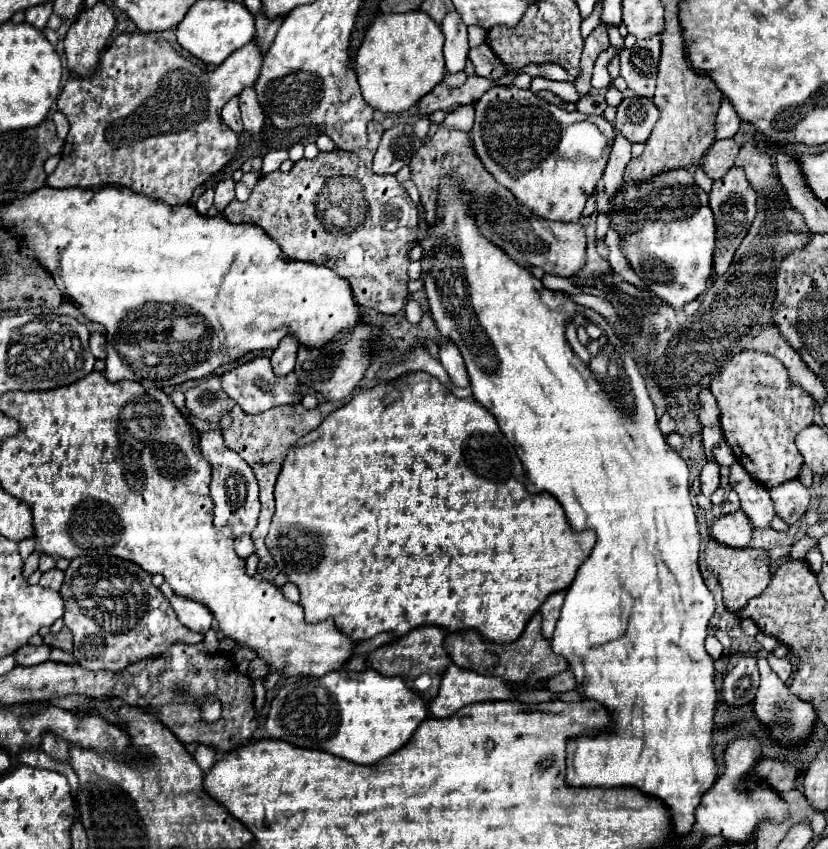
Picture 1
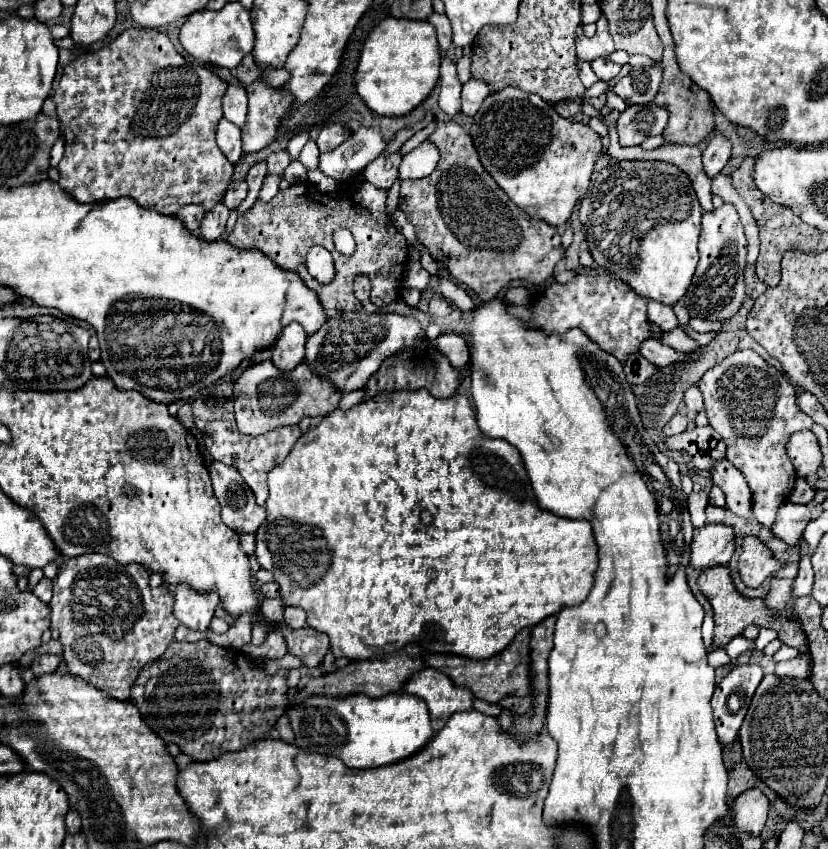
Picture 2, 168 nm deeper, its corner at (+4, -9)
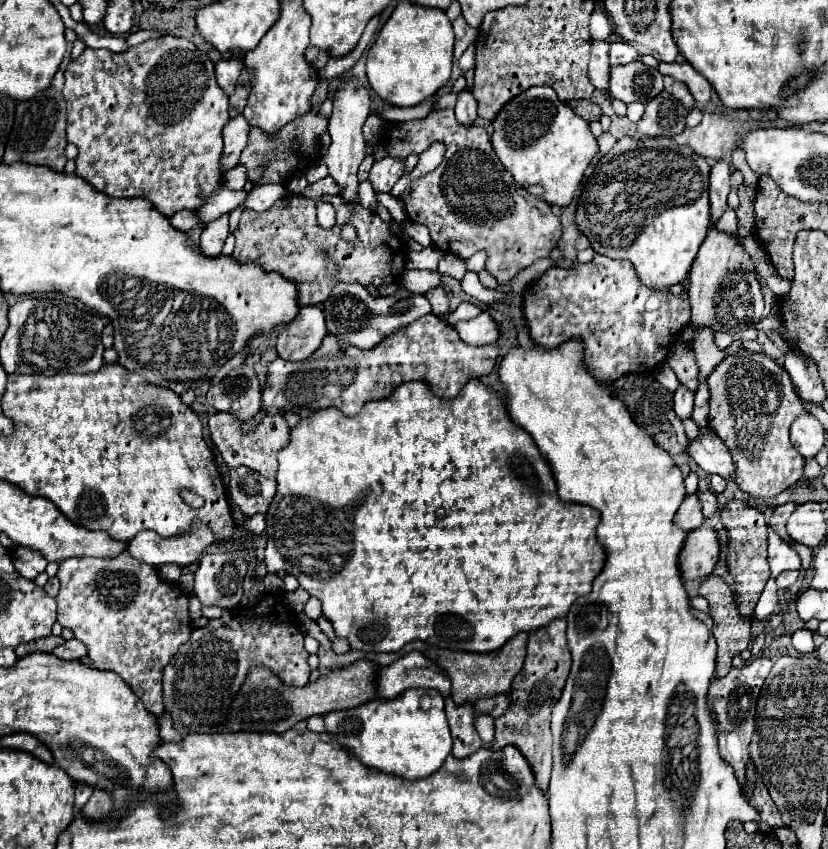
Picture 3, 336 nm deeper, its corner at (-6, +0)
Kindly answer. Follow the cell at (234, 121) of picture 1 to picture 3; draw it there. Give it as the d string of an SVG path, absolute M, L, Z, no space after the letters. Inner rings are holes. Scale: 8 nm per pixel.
M238 115L226 123L226 127L224 127L224 157L222 157L224 171L238 165L240 155L248 143L248 133L250 133L250 125L246 123L244 115Z

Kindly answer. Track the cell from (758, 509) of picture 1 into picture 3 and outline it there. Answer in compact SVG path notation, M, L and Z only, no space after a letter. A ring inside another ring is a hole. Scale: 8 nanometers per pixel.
M702 427L702 437L690 443L688 453L706 473L716 473L716 475L722 475L726 481L734 481L734 475L736 475L734 459L726 443L718 437L708 435L704 427Z

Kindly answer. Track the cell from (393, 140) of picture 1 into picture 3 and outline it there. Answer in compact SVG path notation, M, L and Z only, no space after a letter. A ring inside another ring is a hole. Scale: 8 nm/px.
M384 157L380 161L374 163L368 181L372 183L372 187L376 191L382 193L390 193L394 183L402 177L404 173L404 159L392 159L392 157Z

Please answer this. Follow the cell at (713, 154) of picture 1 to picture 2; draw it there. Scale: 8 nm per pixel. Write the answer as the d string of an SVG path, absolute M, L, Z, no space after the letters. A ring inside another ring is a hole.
M720 174L720 176L716 176L716 180L712 180L712 192L716 196L720 196L724 202L730 202L730 204L736 204L736 206L740 202L744 202L744 200L740 200L740 194L732 186L732 178L726 176L726 174Z

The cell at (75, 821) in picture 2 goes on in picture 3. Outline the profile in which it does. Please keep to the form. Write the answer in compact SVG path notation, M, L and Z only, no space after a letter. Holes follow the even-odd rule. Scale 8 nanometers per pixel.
M76 785L76 801L74 801L76 811L80 811L88 803L90 797L92 797L92 787L88 787L88 785Z

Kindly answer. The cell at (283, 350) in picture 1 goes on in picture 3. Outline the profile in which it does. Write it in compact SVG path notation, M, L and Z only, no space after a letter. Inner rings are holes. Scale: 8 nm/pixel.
M302 307L298 317L278 335L278 357L288 361L308 359L326 337L324 315L320 307Z

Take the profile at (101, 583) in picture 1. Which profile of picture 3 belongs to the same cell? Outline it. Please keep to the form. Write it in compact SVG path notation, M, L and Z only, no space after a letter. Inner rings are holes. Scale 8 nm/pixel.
M128 551L116 557L70 557L60 563L56 573L60 579L60 591L56 595L58 603L58 623L74 631L74 637L88 647L88 657L98 669L108 669L118 673L130 689L142 699L144 707L152 715L162 713L162 669L178 651L180 645L190 639L192 619L190 619L190 595L180 591L174 583L160 577L158 567L134 559Z

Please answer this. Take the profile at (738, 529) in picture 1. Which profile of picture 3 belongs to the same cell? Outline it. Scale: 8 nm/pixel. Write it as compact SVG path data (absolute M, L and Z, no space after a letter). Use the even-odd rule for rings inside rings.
M702 525L688 533L680 553L680 571L684 579L708 577L720 559L720 539L716 529Z

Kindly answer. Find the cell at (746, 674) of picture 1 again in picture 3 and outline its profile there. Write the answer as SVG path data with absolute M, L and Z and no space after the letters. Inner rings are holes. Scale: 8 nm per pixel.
M754 657L754 659L746 661L744 667L730 669L730 673L726 677L716 679L708 689L708 699L710 699L712 709L714 709L718 723L720 723L720 755L726 763L730 763L734 767L740 785L744 785L744 775L746 775L744 767L746 767L746 761L750 759L748 743L750 743L752 733L754 733L756 699L758 699L758 693L760 693L762 683L768 677L770 669L772 669L770 659Z

